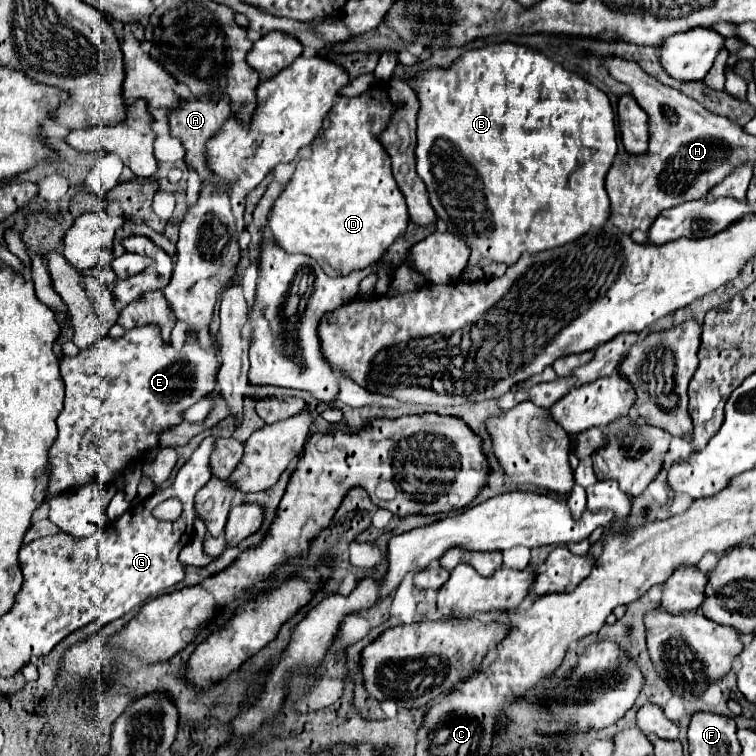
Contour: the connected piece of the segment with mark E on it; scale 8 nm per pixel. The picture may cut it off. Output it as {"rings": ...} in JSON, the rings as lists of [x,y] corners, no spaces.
{"rings":[[[144,325],[144,327],[136,327],[136,329],[130,329],[124,333],[124,337],[120,339],[112,339],[112,337],[104,337],[100,341],[96,341],[92,347],[80,351],[76,357],[62,357],[60,359],[60,375],[66,383],[66,399],[64,399],[64,409],[62,413],[58,415],[56,423],[58,423],[58,437],[56,441],[52,443],[52,449],[48,451],[48,465],[50,465],[50,477],[48,477],[48,493],[46,493],[46,501],[50,497],[56,497],[56,495],[62,495],[62,493],[68,493],[72,489],[78,489],[82,485],[88,485],[88,483],[100,483],[100,485],[110,485],[114,483],[114,479],[126,469],[128,463],[132,461],[142,461],[146,457],[148,451],[156,449],[158,447],[158,439],[160,439],[160,433],[166,431],[166,429],[172,429],[176,425],[182,423],[182,415],[188,407],[192,407],[194,403],[198,403],[202,397],[210,395],[214,389],[216,389],[216,371],[220,369],[220,359],[218,359],[218,341],[216,339],[210,339],[210,345],[208,347],[202,347],[198,337],[196,335],[188,335],[182,349],[176,351],[172,347],[172,343],[164,341],[162,335],[160,335],[160,329],[156,325]]]}

